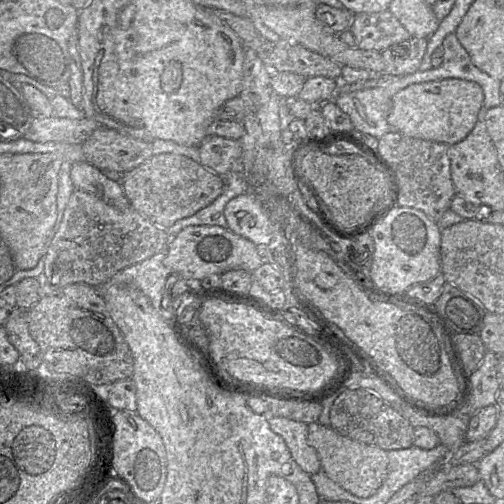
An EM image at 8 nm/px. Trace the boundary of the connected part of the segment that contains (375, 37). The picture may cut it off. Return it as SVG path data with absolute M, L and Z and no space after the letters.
M389 9L376 13L356 13L350 31L358 48L379 52L407 42L412 37Z

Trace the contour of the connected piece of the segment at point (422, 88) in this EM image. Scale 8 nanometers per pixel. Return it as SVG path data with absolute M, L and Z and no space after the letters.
M443 79L411 84L392 98L387 121L392 131L406 136L453 145L465 139L473 130L484 108L481 86L463 79Z

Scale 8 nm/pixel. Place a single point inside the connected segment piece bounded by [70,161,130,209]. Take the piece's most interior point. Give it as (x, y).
(84, 177)

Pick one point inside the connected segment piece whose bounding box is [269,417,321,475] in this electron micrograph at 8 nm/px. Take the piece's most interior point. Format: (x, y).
(295, 434)

